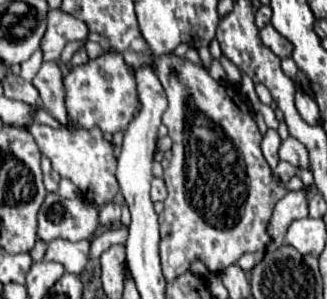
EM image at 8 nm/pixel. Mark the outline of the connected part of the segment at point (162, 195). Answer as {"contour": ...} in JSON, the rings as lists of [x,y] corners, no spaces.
{"contour":[[[153,178],[153,182],[151,182],[151,200],[157,202],[157,200],[165,200],[165,198],[167,198],[167,190],[165,190],[163,178]]]}

